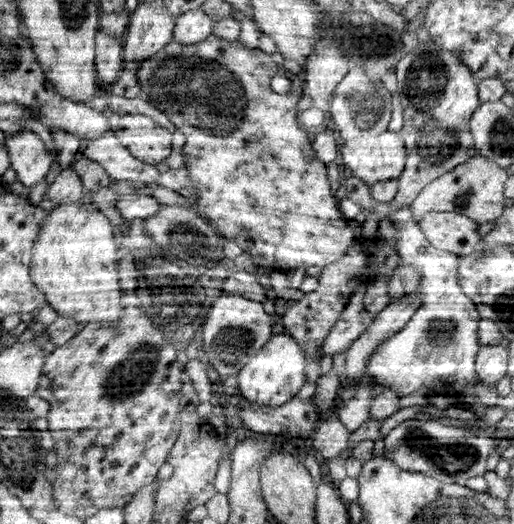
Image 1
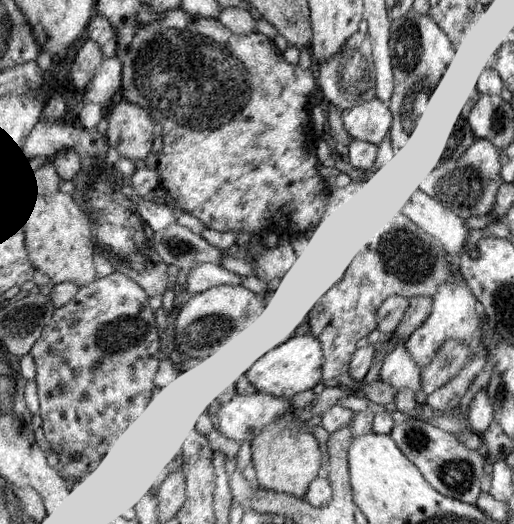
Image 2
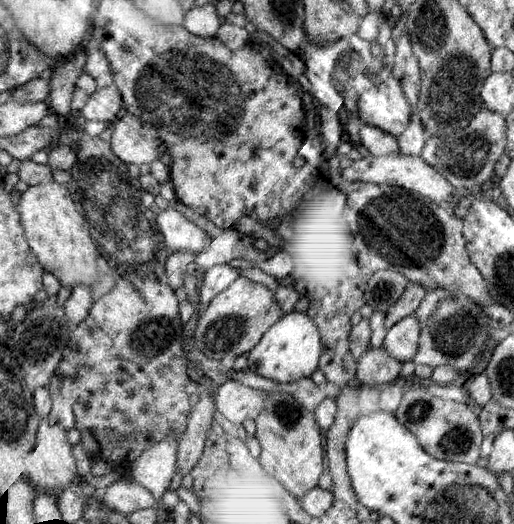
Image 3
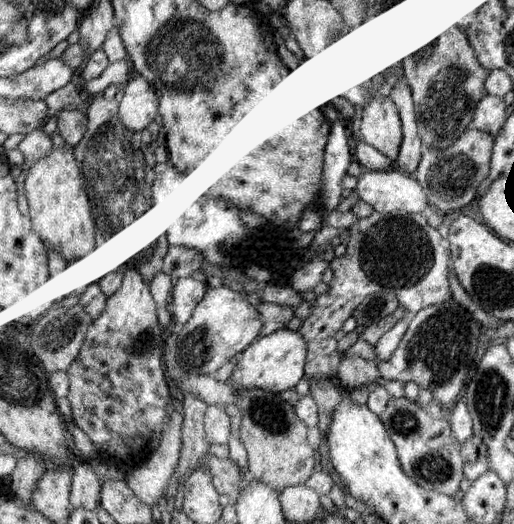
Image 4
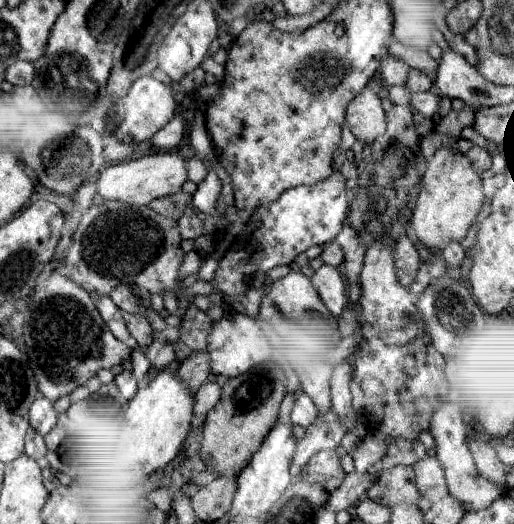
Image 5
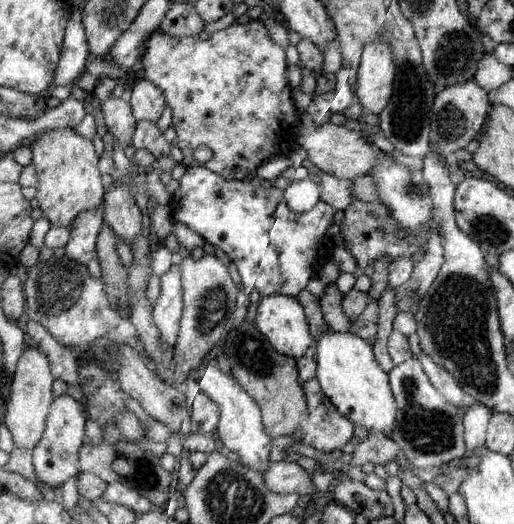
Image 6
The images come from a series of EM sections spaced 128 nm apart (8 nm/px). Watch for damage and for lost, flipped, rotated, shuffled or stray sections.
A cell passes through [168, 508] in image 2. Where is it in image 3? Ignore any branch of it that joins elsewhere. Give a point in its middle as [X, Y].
[191, 445]

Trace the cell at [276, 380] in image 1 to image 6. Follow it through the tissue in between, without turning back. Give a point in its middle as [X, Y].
[283, 319]

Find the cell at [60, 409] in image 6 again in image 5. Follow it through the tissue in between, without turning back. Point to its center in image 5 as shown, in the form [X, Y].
[447, 427]

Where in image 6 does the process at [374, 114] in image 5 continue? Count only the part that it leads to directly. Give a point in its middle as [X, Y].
[147, 102]

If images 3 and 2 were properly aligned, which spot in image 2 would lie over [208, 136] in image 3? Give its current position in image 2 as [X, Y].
[201, 116]

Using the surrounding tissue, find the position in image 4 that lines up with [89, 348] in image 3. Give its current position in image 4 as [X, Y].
[98, 347]

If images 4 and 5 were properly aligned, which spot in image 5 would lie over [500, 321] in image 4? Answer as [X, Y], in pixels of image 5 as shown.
[5, 318]

